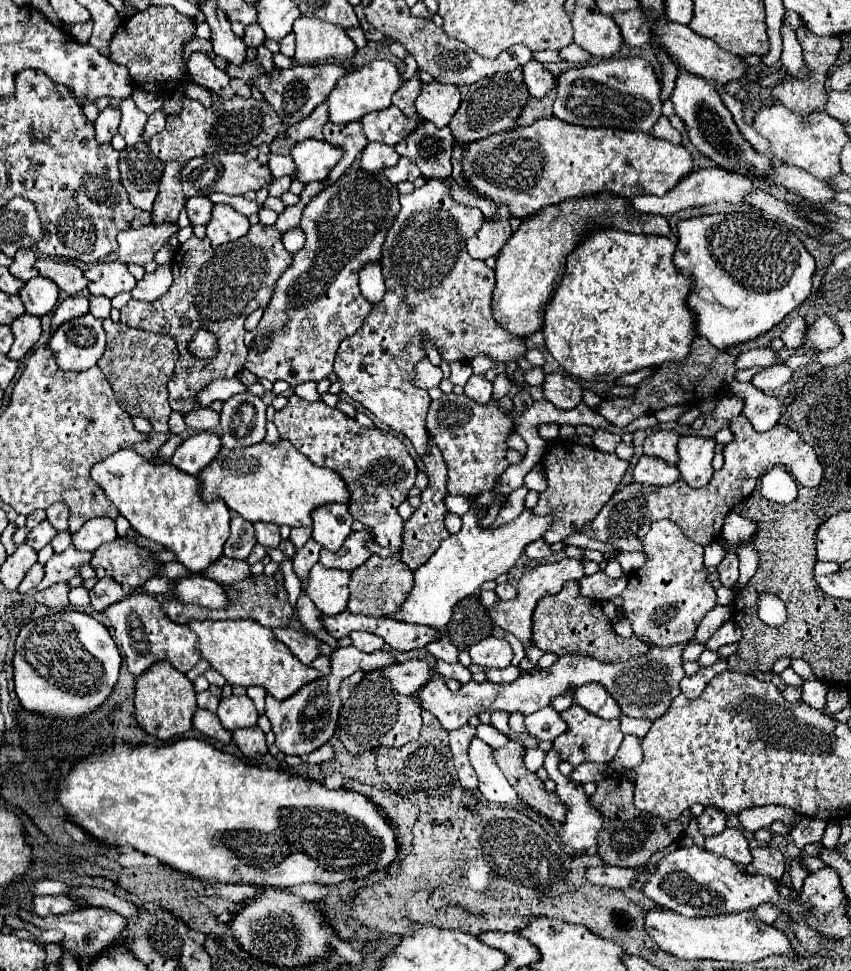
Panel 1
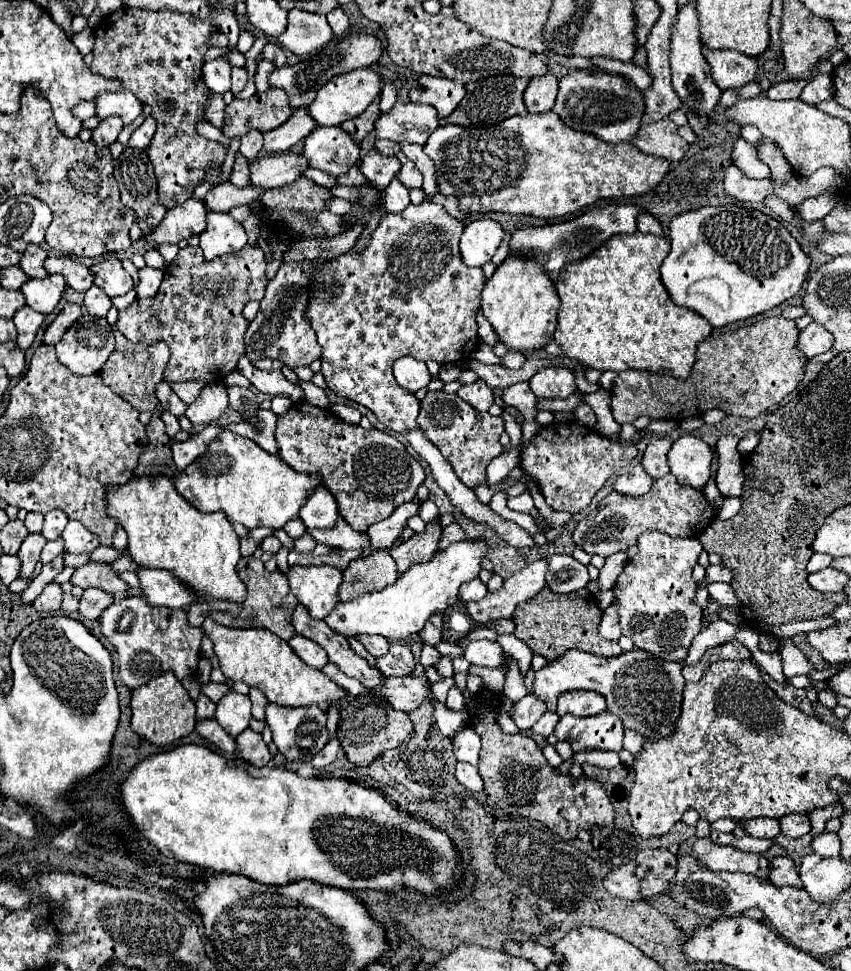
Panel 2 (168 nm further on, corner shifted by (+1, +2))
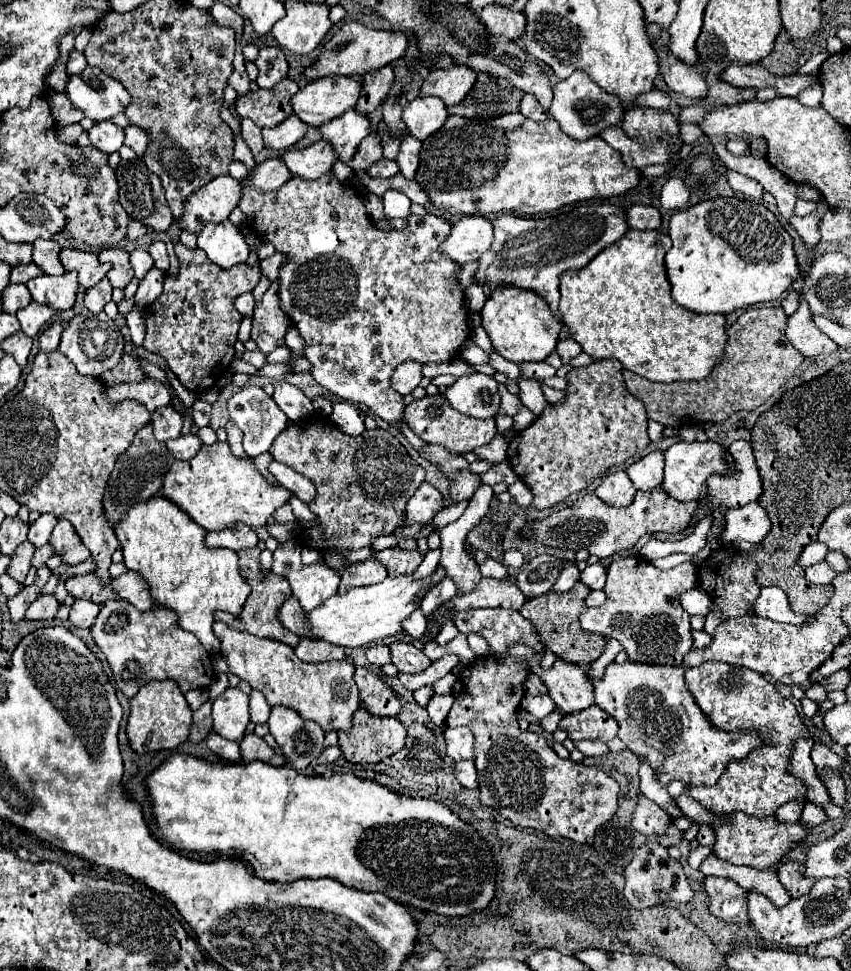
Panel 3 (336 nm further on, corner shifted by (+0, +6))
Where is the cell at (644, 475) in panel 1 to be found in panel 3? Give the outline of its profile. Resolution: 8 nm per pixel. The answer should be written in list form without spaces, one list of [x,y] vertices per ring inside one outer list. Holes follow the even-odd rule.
[[[616,471],[608,475],[598,487],[596,487],[596,497],[600,497],[606,505],[610,507],[626,507],[634,501],[636,489],[630,483],[628,475],[624,471]]]

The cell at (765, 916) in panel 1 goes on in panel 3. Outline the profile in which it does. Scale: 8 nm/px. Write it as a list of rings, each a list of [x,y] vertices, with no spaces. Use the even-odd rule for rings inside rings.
[[[708,877],[704,881],[706,895],[710,899],[710,913],[724,923],[734,925],[746,925],[748,923],[748,911],[746,911],[746,893],[740,891],[736,895],[734,881],[720,879],[720,877]]]

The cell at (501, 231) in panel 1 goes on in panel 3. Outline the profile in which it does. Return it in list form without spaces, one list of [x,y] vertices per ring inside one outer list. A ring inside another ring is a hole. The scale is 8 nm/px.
[[[466,215],[452,225],[450,235],[440,245],[440,253],[450,257],[454,263],[464,265],[476,261],[486,249],[490,249],[494,239],[492,223],[480,215]]]

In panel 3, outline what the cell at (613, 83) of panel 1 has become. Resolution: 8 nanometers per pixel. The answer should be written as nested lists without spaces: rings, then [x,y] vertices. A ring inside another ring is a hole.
[[[572,73],[568,79],[554,85],[554,99],[550,105],[550,115],[560,123],[562,131],[574,139],[588,139],[598,135],[602,129],[618,125],[622,121],[624,109],[616,95],[600,89],[586,73]]]

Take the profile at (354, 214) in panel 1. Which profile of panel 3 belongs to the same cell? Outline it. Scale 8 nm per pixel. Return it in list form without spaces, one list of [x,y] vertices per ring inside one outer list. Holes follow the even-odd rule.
[[[278,281],[270,285],[264,299],[254,309],[252,317],[252,339],[256,341],[258,349],[266,355],[284,343],[286,327],[290,319],[278,305]]]

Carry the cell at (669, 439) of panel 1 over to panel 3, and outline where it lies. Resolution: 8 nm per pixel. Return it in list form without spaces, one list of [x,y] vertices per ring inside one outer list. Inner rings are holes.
[[[662,451],[650,453],[650,455],[642,457],[640,461],[636,461],[634,465],[630,465],[626,469],[626,475],[630,477],[630,481],[634,483],[634,487],[638,491],[648,491],[648,489],[658,487],[662,483],[662,477],[664,477]]]

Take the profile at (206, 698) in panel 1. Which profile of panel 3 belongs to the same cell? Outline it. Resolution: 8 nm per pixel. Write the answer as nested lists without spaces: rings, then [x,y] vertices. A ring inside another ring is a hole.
[[[206,701],[198,711],[194,711],[194,719],[190,725],[190,735],[188,741],[190,743],[200,743],[204,741],[204,737],[212,731],[212,701]]]

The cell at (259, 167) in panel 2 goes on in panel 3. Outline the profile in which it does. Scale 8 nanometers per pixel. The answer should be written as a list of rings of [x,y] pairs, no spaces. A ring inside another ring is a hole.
[[[320,139],[306,149],[288,149],[282,159],[294,173],[294,177],[318,179],[320,175],[332,171],[332,165],[338,161],[338,155],[328,141]]]

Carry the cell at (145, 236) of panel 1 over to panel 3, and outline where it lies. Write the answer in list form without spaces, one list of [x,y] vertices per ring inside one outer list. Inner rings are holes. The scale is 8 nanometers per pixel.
[[[230,175],[216,177],[186,201],[186,213],[176,221],[184,231],[200,233],[206,223],[222,223],[242,199],[242,183]]]

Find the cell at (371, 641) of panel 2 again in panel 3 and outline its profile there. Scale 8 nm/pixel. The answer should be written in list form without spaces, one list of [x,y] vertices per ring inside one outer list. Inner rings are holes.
[[[374,645],[374,647],[368,647],[366,649],[366,659],[376,665],[376,667],[382,667],[386,663],[390,663],[390,649],[388,645]]]

